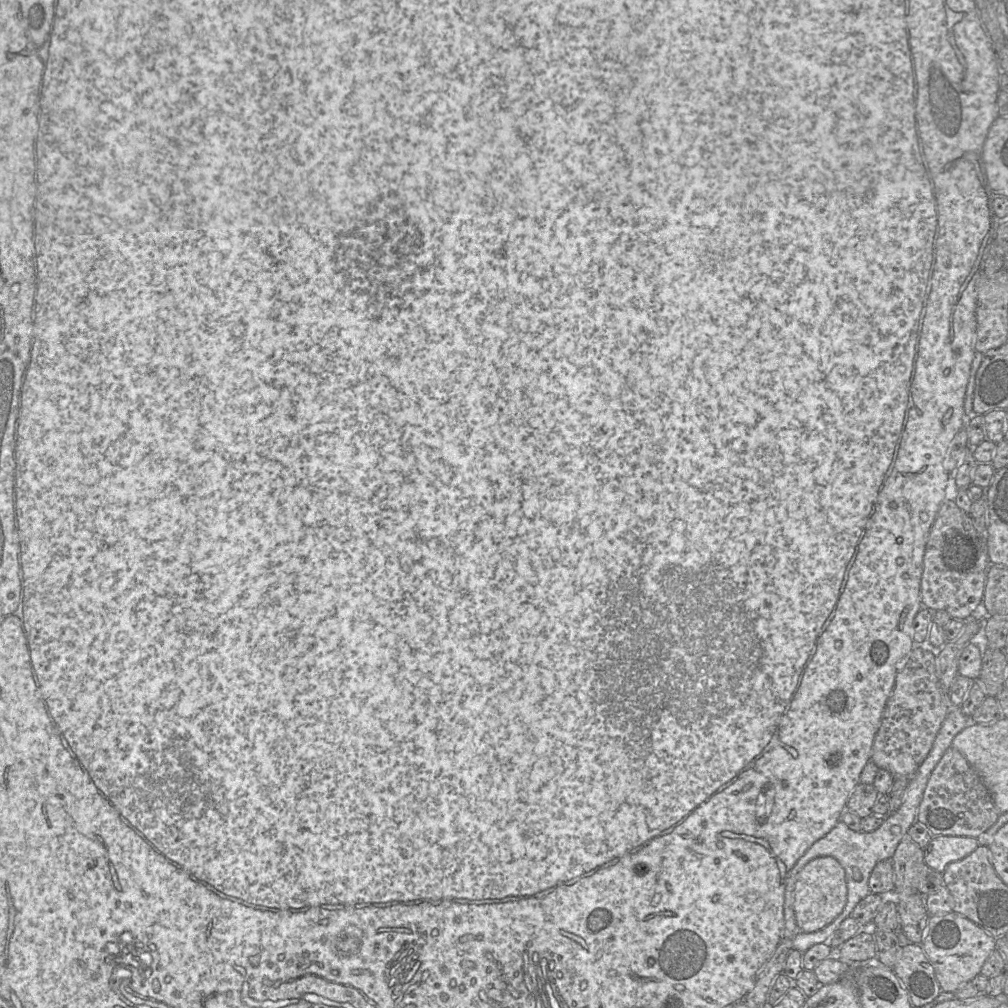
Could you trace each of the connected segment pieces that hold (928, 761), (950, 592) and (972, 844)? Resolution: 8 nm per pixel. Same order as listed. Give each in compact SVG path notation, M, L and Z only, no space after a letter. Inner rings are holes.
M959 707L950 708L936 735L930 753L920 765L917 772L909 779L899 808L894 813L884 817L881 826L871 832L852 831L846 824L839 821L825 836L814 842L797 861L790 871L790 876L794 876L803 863L806 865L810 860L816 857L831 856L835 858L846 873L847 903L842 913L823 929L815 932L801 932L796 934L792 939L793 948L795 950L804 953L815 944L828 943L831 935L839 927L841 922L851 916L851 913L858 902L871 893L869 888L870 874L876 864L884 860L891 860L899 842L907 835L909 828L916 822L918 807L933 769L944 753L952 747L954 737L966 727L974 724L977 723L974 723L970 717L963 715Z
M945 499L939 507L925 544L920 579L922 606L931 611L946 611L954 619L969 618L976 610L982 608L989 566L986 537L977 531L967 512L961 510L953 500Z
M933 836L924 849L924 862L943 873L947 865L972 853L980 844L977 838L966 836Z

